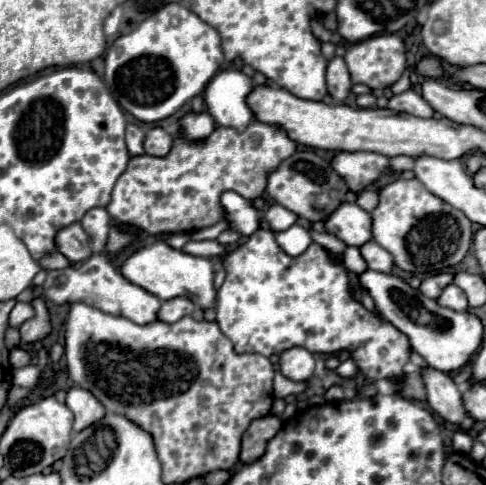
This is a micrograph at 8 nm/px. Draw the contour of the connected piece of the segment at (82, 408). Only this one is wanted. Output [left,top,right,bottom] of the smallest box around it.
[65,386,105,432]

